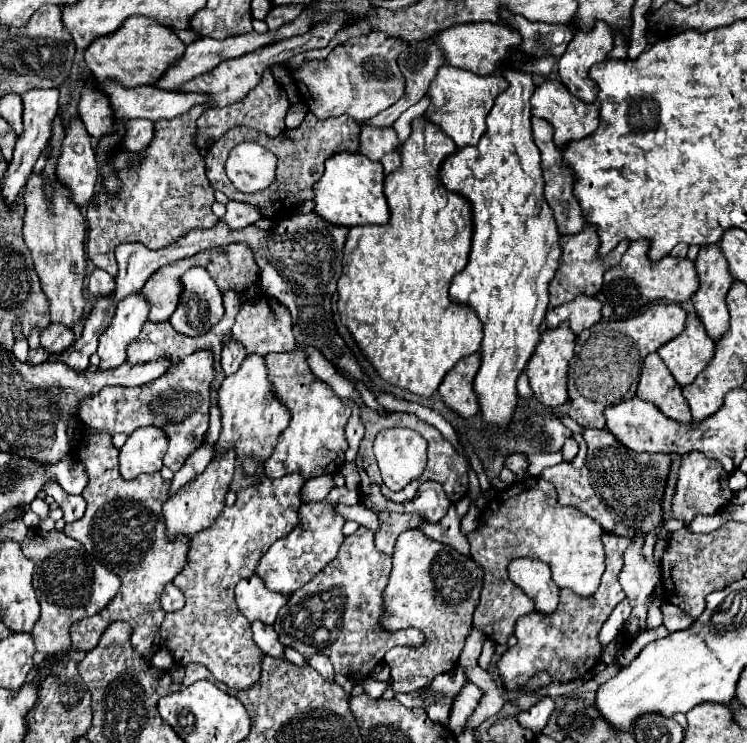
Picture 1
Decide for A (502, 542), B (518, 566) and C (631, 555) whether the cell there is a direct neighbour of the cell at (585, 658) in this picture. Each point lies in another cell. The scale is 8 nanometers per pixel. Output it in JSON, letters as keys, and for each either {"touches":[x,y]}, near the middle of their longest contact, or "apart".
{"A":{"touches":[601,576]},"B":{"touches":[554,611]},"C":{"touches":[622,567]}}

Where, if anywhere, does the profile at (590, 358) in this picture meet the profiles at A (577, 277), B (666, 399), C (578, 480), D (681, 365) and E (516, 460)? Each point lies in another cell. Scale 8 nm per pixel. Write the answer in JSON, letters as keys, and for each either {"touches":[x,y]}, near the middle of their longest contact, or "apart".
{"A":"apart","B":{"touches":[637,384]},"C":{"touches":[595,427]},"D":{"touches":[675,336]},"E":"apart"}

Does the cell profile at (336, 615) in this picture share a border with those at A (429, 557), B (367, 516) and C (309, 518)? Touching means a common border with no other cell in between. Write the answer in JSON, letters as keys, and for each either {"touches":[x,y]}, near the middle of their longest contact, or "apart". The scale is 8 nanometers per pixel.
{"A":{"touches":[398,629]},"B":{"touches":[367,528]},"C":{"touches":[319,570]}}

